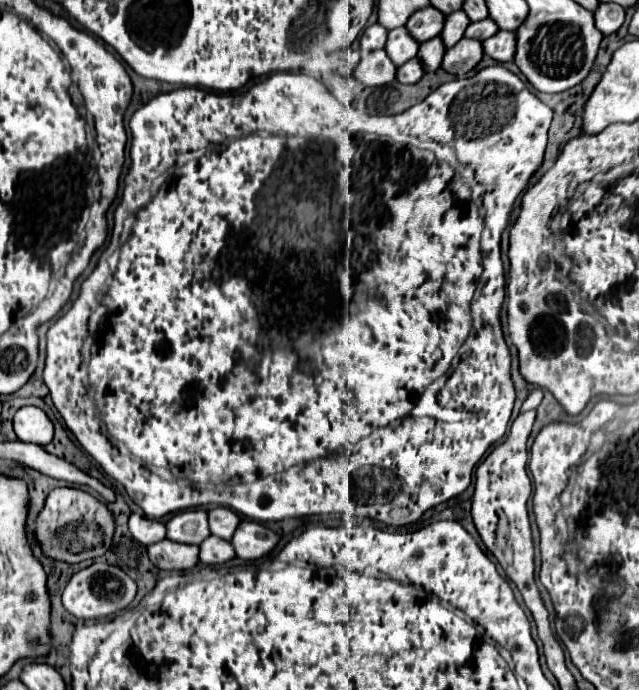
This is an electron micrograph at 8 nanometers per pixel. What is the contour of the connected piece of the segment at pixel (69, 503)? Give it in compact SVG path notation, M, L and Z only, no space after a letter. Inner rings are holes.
M54 488L46 496L44 508L40 510L34 524L34 536L40 544L42 554L46 558L60 560L66 564L78 564L102 556L110 548L112 534L114 520L110 510L94 496L78 488Z

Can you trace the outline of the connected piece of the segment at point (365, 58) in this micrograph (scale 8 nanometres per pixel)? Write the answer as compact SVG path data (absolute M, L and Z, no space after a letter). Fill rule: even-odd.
M384 50L362 54L354 78L366 86L384 86L396 78L396 66L388 60Z

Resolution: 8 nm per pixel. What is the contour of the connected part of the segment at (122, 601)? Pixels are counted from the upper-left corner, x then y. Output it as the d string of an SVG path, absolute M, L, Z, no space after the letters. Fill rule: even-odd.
M94 562L88 568L76 572L64 588L62 604L76 618L104 618L126 608L136 596L136 582L118 566L106 562Z

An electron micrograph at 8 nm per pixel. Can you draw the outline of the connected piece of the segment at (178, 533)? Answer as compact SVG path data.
M185 510L166 522L166 538L182 544L200 544L210 536L204 510Z

